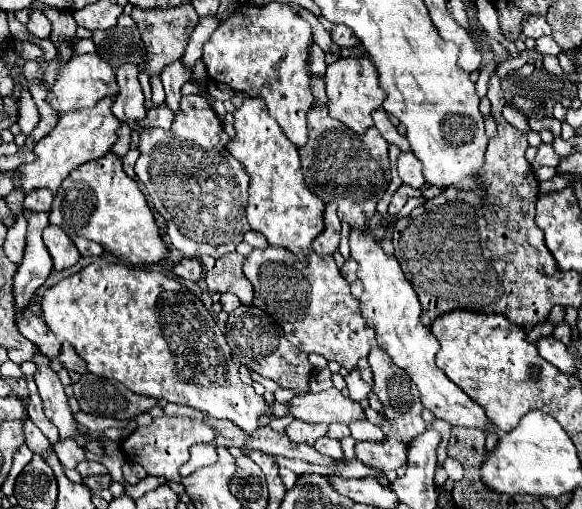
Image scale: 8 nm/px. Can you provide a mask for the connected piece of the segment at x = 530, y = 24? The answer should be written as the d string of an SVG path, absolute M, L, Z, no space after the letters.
M545 16L539 18L525 18L523 20L523 34L527 38L539 38L543 34L551 34L551 26L547 24Z

